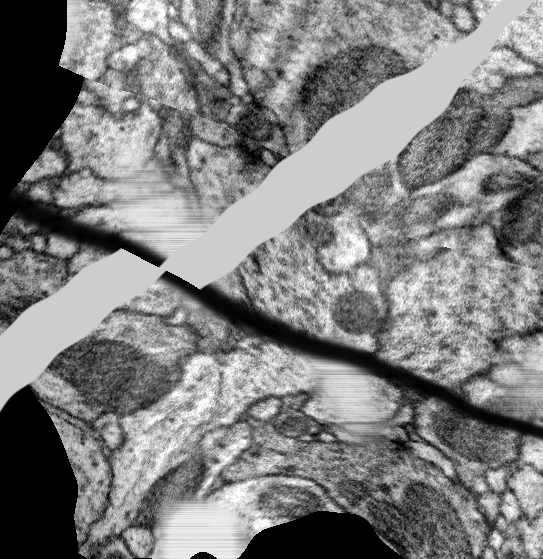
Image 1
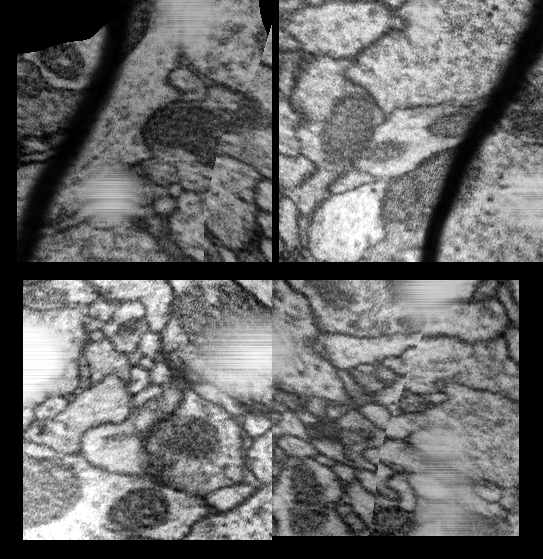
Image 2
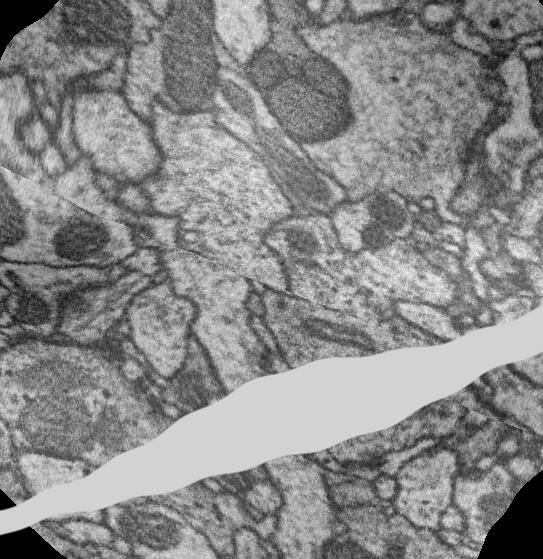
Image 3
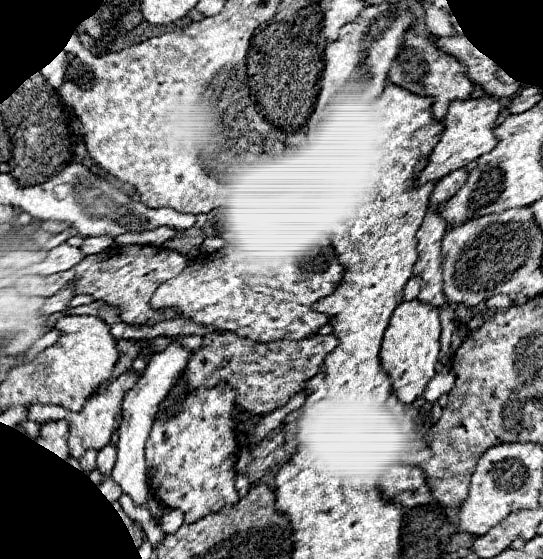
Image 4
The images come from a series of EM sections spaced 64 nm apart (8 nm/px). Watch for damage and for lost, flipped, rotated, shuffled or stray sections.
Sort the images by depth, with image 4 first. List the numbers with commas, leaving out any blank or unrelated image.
4, 1, 2, 3

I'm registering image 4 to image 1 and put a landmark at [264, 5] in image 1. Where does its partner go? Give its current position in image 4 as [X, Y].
[134, 164]

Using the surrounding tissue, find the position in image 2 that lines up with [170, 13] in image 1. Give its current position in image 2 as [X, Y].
[355, 482]

